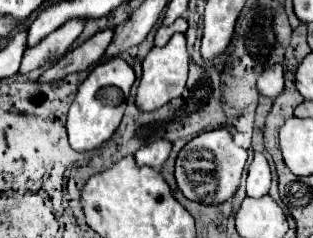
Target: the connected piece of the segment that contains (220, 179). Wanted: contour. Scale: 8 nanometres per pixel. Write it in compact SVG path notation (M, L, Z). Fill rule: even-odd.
M226 128L204 132L194 140L190 140L178 154L178 160L176 160L178 188L188 200L202 202L202 204L222 204L234 198L240 186L240 176L242 176L246 158L248 158L246 150L234 144Z

